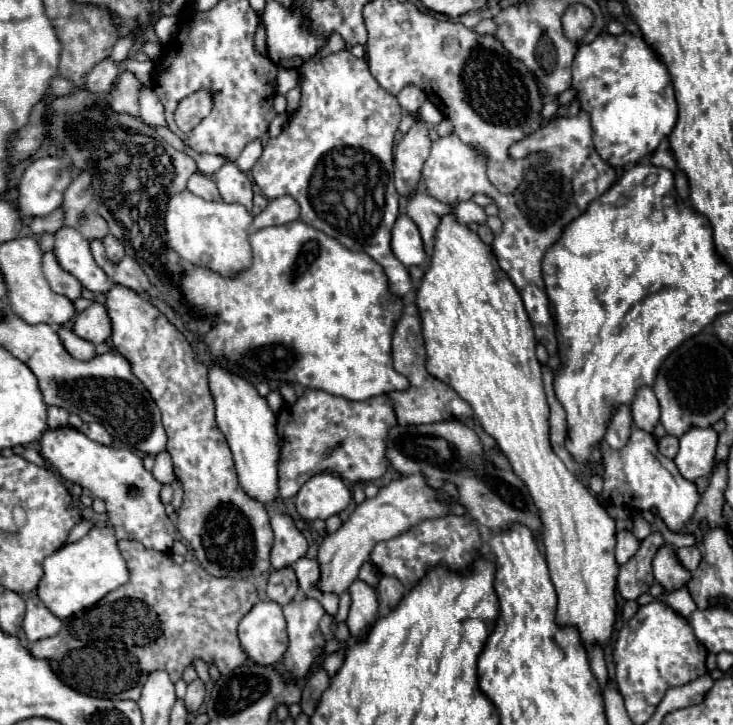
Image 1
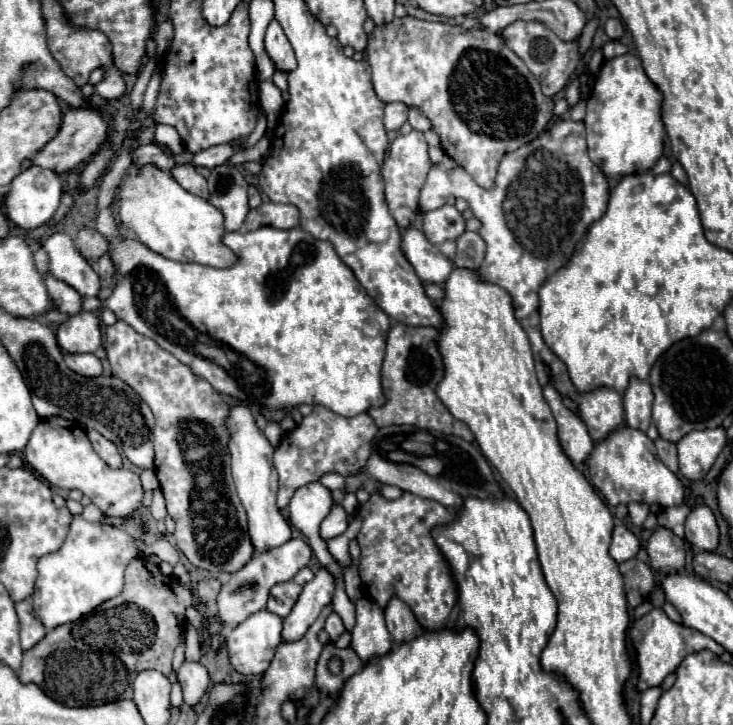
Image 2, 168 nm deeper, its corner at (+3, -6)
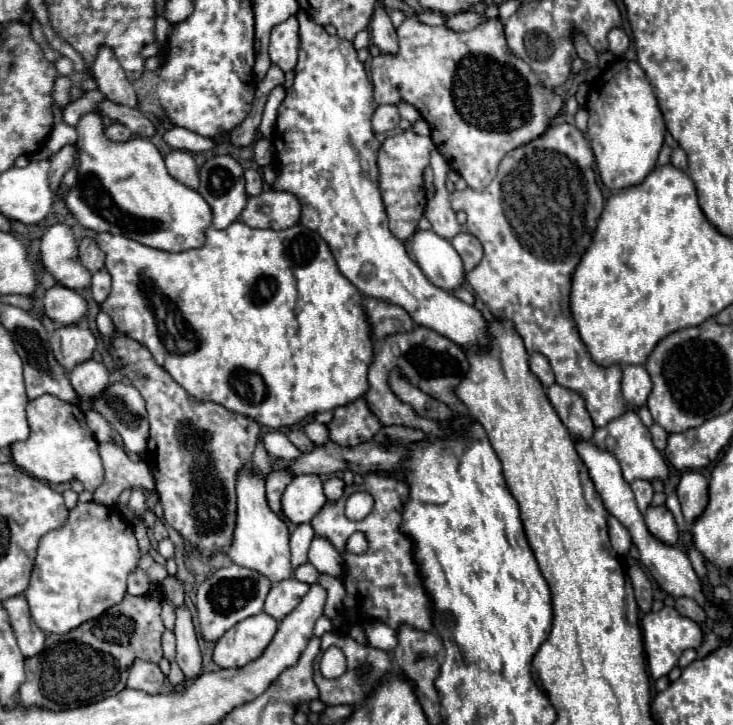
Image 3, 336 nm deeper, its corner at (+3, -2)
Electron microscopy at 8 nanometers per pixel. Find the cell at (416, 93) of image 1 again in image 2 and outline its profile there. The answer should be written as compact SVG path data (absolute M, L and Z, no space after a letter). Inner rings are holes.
M400 102L386 104L386 108L384 108L384 128L386 130L400 130L400 126L406 122L406 118L408 118L408 106L404 106Z

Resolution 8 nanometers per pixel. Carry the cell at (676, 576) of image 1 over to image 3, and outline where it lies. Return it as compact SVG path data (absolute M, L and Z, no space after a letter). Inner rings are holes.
M658 506L658 508L648 508L644 514L646 526L650 530L650 534L668 544L668 546L676 546L678 544L678 526L674 522L674 516L670 514L670 510L666 506Z

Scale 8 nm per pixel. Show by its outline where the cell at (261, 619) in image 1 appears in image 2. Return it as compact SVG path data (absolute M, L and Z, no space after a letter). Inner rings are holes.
M268 610L256 612L254 616L250 616L250 620L238 624L234 630L226 634L226 648L232 668L240 674L264 674L280 644L280 632L282 632L282 618L274 616Z

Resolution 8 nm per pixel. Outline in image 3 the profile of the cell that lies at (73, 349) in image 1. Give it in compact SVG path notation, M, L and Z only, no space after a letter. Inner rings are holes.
M86 360L70 372L70 382L78 394L86 398L98 396L98 392L102 392L108 384L108 370L102 362Z

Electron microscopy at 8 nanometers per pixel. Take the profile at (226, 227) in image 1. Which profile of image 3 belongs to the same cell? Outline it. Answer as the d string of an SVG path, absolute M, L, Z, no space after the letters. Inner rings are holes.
M90 112L84 114L76 126L78 130L78 184L68 190L66 206L76 216L76 220L90 230L96 232L112 232L136 240L140 244L164 250L164 252L186 252L194 248L202 248L206 242L206 228L212 226L212 208L206 200L192 188L174 180L164 164L158 148L146 138L134 138L122 144L114 144L104 136L104 124L100 114Z

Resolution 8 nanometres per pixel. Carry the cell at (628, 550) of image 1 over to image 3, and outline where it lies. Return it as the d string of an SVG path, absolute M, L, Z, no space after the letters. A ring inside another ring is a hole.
M608 516L608 534L610 534L610 542L616 554L626 556L632 546L632 538L630 538L630 532L614 516Z

